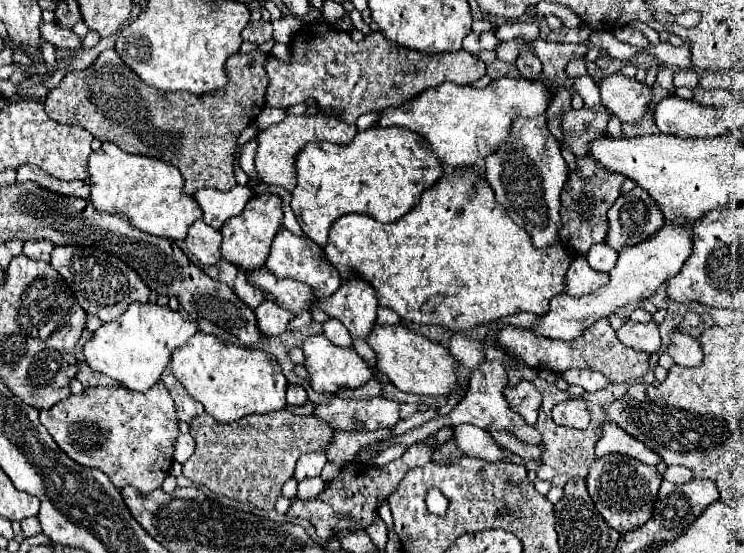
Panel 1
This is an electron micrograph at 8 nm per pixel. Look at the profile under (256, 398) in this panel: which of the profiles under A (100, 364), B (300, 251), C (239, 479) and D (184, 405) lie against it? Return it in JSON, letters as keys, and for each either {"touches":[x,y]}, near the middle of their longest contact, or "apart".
{"A":{"touches":[181,346]},"B":"apart","C":{"touches":[240,417]},"D":{"touches":[190,395]}}

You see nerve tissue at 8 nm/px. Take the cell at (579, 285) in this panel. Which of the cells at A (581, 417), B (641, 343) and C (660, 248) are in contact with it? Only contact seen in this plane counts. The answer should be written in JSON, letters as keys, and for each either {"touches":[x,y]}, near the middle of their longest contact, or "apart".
{"A":"apart","B":"apart","C":{"touches":[588,293]}}

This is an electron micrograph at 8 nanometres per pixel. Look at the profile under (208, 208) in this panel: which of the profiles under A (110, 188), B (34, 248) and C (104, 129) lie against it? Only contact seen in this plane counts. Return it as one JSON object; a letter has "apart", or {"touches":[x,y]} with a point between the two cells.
{"A":{"touches":[199,205]},"B":"apart","C":{"touches":[215,189]}}

